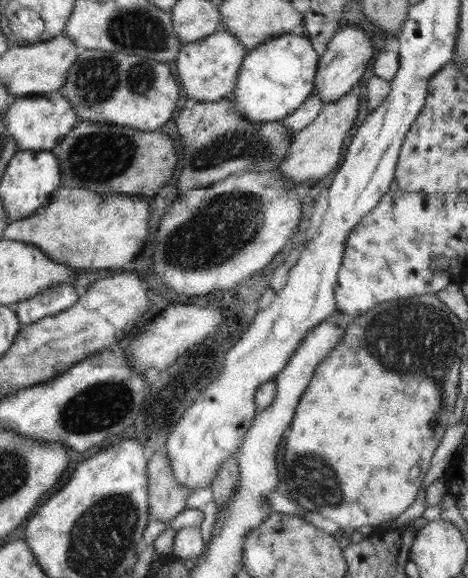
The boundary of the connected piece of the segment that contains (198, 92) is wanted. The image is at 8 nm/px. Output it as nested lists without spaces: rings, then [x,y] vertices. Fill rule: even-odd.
[[[218,30],[206,36],[206,38],[183,44],[178,53],[178,58],[174,60],[176,73],[180,77],[183,92],[193,102],[216,102],[222,99],[231,99],[234,97],[236,89],[236,76],[246,51],[230,32]]]

